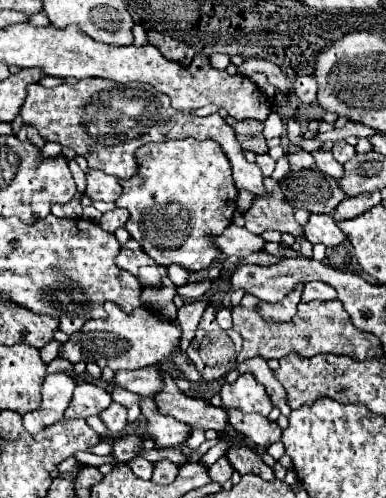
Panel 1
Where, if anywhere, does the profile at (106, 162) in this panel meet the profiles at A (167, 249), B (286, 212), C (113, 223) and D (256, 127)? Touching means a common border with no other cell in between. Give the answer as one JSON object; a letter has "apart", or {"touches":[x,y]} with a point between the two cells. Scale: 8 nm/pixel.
{"A":{"touches":[194,139]},"B":{"touches":[264,188]},"C":"apart","D":{"touches":[235,134]}}

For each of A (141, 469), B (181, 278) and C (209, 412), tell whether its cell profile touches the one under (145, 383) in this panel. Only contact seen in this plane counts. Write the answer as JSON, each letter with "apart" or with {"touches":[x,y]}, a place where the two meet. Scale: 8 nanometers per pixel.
{"A":"apart","B":"apart","C":{"touches":[163,385]}}

